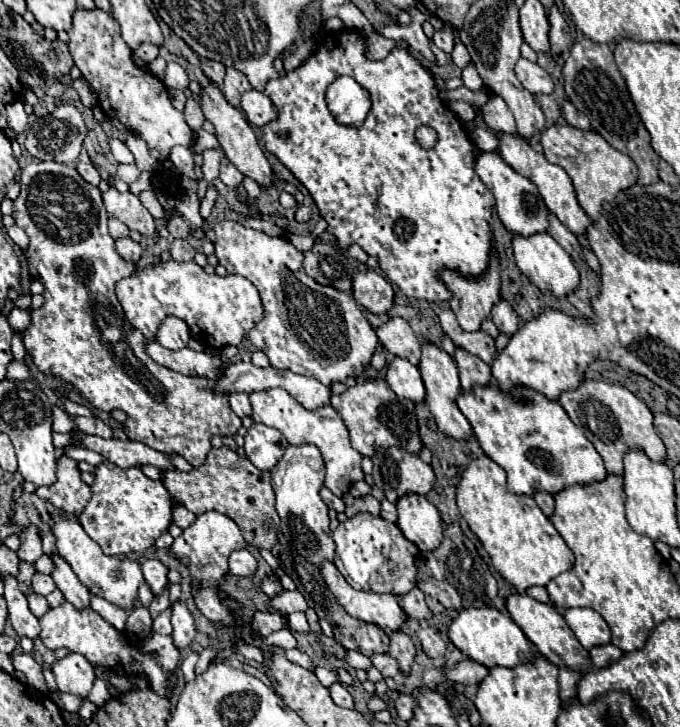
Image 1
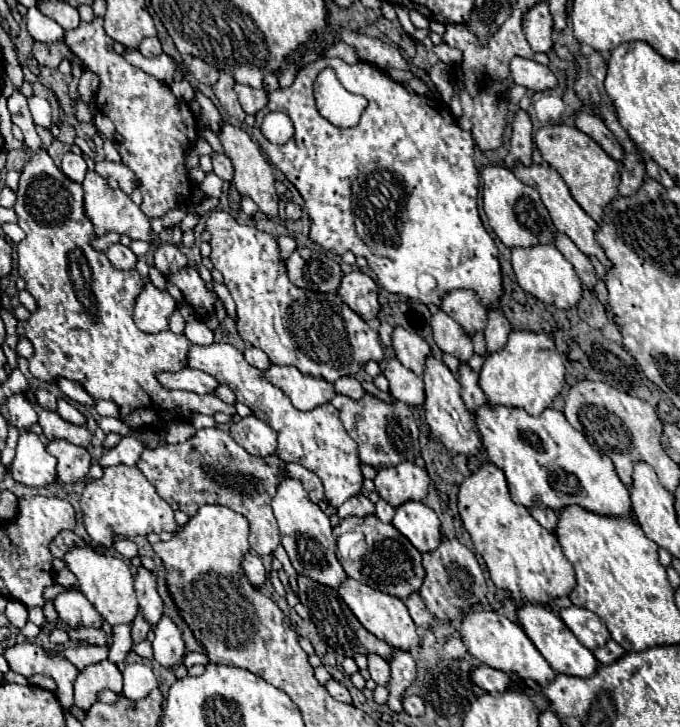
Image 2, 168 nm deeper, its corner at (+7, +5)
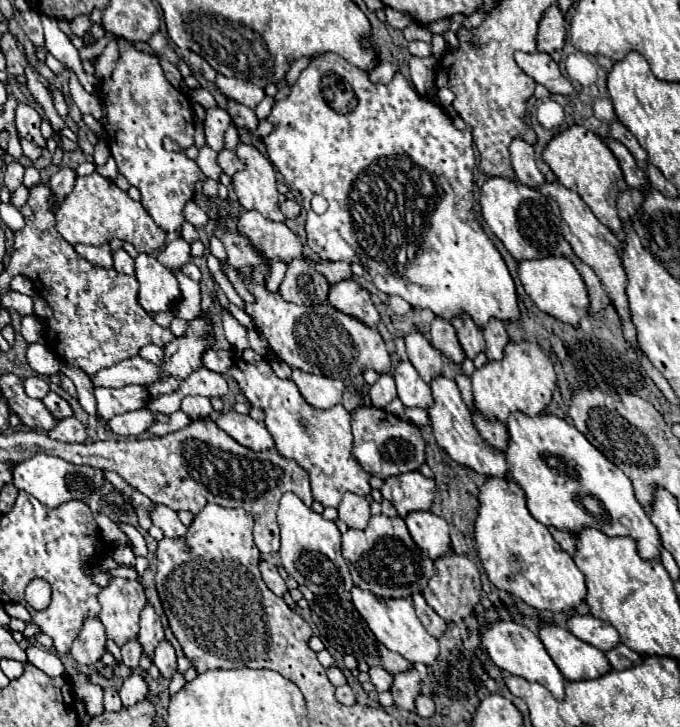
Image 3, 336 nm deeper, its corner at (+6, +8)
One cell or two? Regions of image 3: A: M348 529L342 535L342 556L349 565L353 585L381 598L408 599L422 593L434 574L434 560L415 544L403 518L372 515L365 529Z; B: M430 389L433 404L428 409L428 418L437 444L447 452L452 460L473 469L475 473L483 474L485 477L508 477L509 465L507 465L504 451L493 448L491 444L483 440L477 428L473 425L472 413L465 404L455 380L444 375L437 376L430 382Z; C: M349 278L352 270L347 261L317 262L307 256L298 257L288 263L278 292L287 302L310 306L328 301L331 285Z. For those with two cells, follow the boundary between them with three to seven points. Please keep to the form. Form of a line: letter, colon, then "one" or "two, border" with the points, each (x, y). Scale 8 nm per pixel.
A: one
B: one
C: two, border (311, 261), (311, 264), (331, 284)

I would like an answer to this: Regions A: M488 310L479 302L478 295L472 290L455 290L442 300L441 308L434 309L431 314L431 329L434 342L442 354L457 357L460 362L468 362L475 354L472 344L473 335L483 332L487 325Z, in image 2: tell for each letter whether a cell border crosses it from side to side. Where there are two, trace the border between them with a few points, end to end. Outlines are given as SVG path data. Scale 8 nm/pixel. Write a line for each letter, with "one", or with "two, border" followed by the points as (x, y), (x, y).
A: two, border (440, 308), (456, 322), (470, 338)

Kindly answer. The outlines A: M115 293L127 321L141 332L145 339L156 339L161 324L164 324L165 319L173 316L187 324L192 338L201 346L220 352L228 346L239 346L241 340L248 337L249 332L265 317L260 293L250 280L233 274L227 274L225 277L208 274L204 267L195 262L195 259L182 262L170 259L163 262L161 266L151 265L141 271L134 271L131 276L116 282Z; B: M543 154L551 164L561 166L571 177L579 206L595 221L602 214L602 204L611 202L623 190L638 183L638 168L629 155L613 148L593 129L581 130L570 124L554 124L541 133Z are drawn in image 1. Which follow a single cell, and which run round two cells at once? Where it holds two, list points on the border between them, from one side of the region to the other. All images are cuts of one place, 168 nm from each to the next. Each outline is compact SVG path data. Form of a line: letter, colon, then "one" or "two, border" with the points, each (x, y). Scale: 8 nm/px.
A: one
B: one

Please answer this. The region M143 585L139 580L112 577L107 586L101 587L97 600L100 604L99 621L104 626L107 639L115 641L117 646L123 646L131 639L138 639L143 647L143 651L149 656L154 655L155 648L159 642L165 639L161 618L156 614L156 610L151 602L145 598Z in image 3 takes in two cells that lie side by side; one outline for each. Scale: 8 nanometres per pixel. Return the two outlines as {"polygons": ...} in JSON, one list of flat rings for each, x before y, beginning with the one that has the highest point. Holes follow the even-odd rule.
{"polygons":[[[112,577,97,595,99,621,104,626,107,639,111,638,117,646,138,639,140,614,147,603,143,589,137,579]],[[151,602,145,604,140,614,138,640,143,647,143,651,149,656,154,655,155,648,159,642,165,639,161,618,156,614,156,610]]]}

